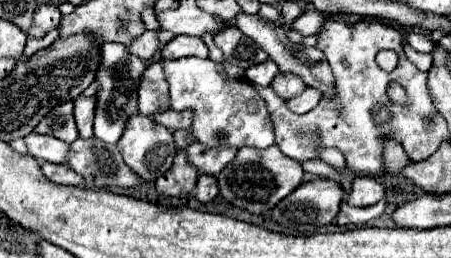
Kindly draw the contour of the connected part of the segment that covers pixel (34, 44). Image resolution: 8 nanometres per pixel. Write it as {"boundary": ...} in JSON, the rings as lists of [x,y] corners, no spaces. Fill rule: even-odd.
{"boundary":[[[60,26],[57,29],[51,31],[51,33],[47,33],[43,39],[35,39],[35,37],[27,37],[27,45],[25,45],[25,53],[23,53],[23,59],[27,59],[27,57],[31,57],[35,51],[39,51],[39,49],[45,49],[45,47],[49,47],[57,37],[59,37]]]}

